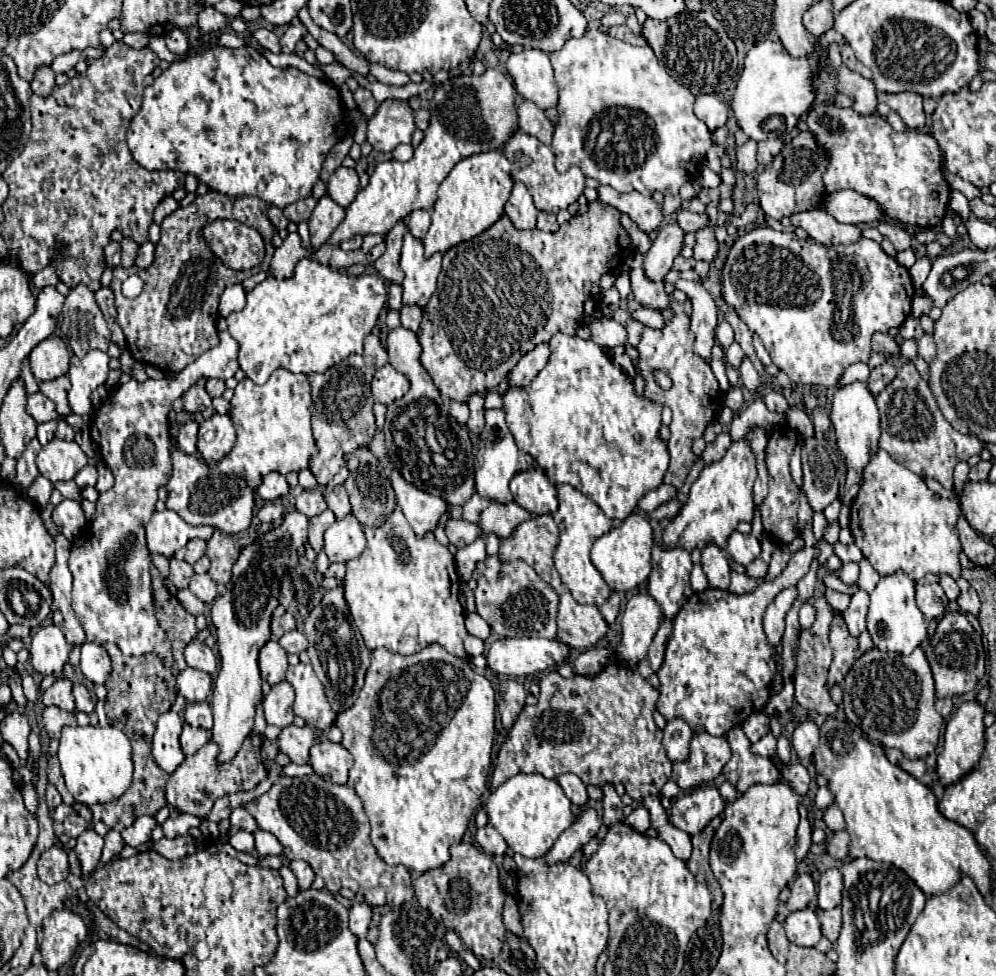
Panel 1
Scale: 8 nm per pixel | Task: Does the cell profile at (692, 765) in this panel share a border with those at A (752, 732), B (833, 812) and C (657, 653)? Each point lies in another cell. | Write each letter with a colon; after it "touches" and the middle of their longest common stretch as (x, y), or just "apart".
A: apart
B: apart
C: apart

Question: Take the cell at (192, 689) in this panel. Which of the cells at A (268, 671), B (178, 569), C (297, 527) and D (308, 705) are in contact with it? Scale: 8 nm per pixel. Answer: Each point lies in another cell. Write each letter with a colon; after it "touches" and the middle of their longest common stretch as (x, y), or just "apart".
A: apart
B: apart
C: touches (211, 690)
D: apart

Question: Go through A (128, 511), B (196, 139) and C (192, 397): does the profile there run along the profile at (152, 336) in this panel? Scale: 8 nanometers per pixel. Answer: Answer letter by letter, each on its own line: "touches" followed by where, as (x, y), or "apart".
A: touches (203, 353)
B: touches (241, 197)
C: apart

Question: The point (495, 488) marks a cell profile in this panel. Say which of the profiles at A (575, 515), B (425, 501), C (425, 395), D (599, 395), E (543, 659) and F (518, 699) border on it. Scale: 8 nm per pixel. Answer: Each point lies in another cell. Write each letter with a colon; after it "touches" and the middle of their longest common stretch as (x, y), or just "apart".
A: apart
B: apart
C: touches (473, 465)
D: touches (514, 438)
E: apart
F: apart

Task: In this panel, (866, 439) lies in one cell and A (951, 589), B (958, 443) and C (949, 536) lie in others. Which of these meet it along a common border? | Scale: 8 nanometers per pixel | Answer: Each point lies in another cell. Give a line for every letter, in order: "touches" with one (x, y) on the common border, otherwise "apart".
A: apart
B: touches (879, 422)
C: touches (863, 477)

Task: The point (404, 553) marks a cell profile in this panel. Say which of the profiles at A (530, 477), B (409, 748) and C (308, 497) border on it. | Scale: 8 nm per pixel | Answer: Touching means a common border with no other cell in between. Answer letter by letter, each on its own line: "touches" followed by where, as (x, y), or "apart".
A: apart
B: touches (420, 650)
C: apart

